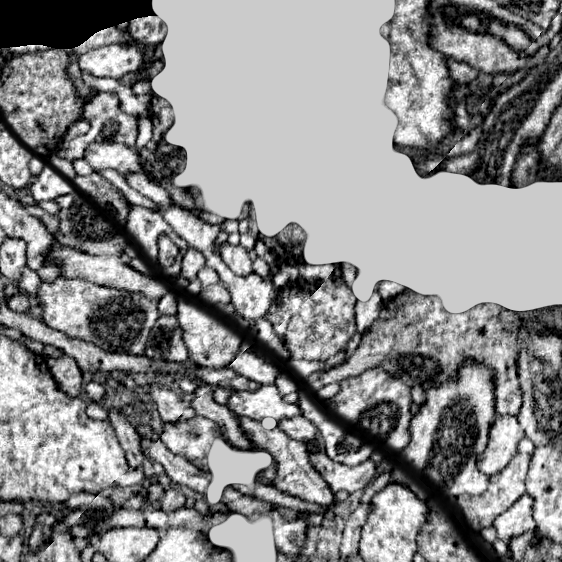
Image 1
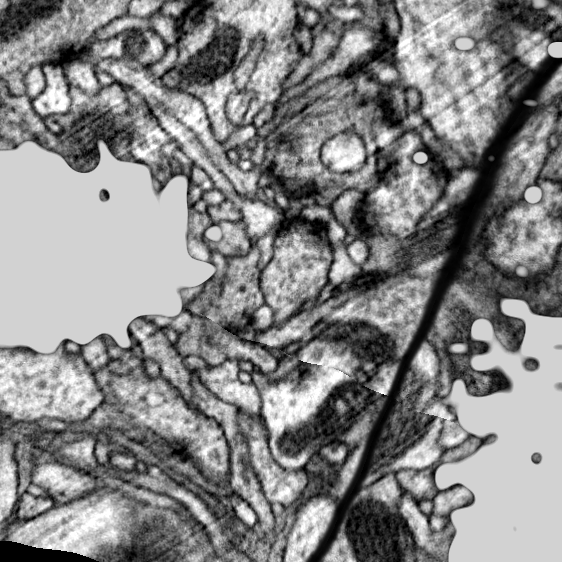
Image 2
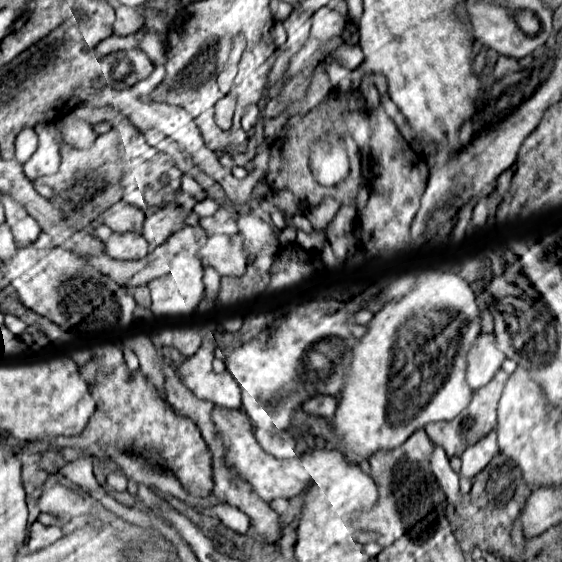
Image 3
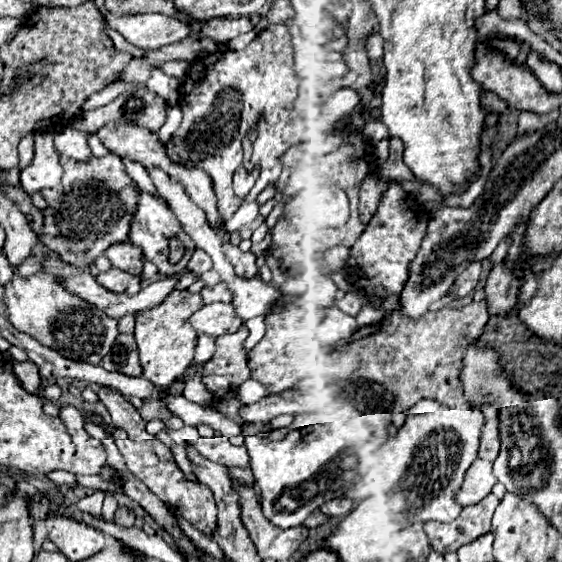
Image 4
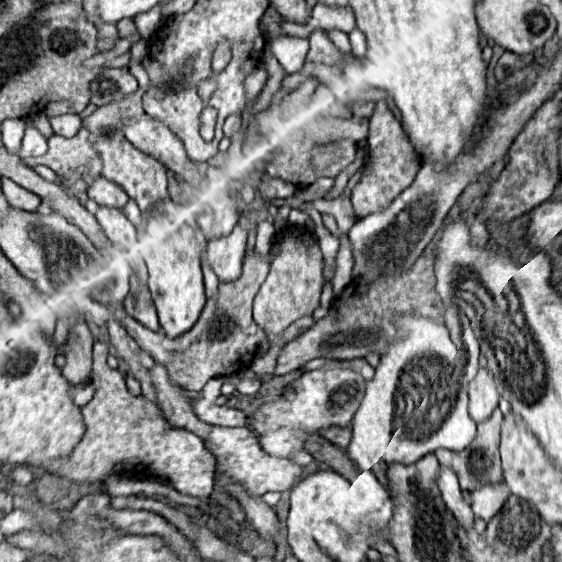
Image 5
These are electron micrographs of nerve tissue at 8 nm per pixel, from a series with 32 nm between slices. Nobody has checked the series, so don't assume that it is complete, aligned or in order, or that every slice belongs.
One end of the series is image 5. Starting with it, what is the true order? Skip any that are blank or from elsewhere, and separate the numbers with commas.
5, 3, 2, 4, 1

